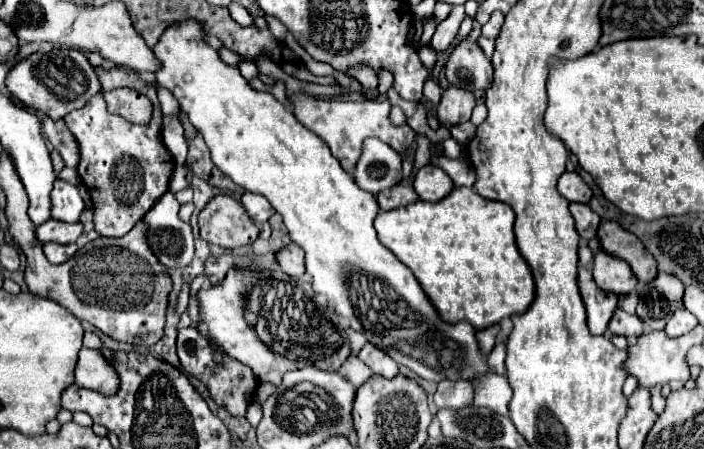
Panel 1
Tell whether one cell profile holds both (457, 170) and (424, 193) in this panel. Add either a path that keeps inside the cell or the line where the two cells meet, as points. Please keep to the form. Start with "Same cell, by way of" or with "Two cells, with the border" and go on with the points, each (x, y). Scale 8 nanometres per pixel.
Two cells, with the border (431, 164), (443, 169), (453, 180), (455, 188)

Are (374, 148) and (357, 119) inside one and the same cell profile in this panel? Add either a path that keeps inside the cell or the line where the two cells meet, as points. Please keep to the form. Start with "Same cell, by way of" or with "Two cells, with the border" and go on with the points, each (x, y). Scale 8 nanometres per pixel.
Two cells, with the border (352, 174), (354, 174), (355, 165), (361, 156), (362, 144), (364, 144), (365, 139), (382, 139), (402, 155)

